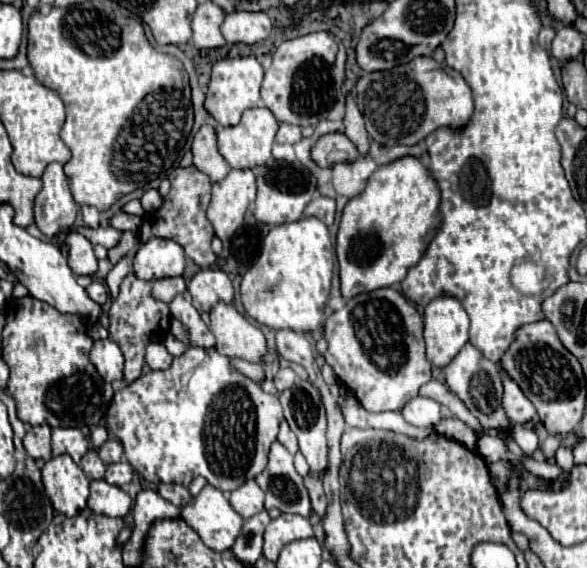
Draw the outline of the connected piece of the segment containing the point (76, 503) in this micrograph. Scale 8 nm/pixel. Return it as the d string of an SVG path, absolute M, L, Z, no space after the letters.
M69 454L51 458L41 468L43 486L53 508L65 516L77 516L87 508L89 478L69 458Z

